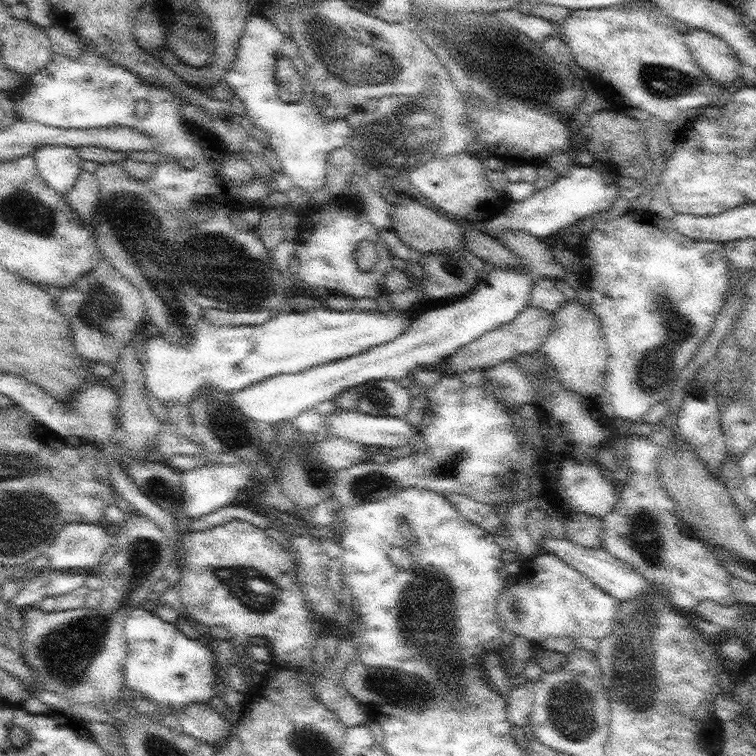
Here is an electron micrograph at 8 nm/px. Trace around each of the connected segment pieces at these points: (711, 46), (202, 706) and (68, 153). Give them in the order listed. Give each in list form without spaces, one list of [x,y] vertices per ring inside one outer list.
[[[698,29],[686,33],[686,45],[690,47],[702,71],[714,83],[732,87],[740,78],[742,63],[734,49],[724,39]]]
[[[210,701],[197,702],[182,707],[172,719],[184,733],[204,742],[219,745],[232,734],[230,724],[224,714],[216,712]]]
[[[42,146],[34,152],[36,167],[58,194],[65,196],[76,184],[78,176],[83,172],[82,157],[72,146]]]

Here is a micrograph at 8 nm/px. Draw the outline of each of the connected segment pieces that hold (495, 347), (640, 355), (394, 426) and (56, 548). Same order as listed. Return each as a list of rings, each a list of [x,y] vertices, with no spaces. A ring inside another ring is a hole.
[[[528,305],[512,322],[486,332],[474,342],[466,344],[466,346],[454,352],[449,357],[444,372],[441,373],[444,376],[456,376],[468,370],[494,367],[519,355],[530,355],[530,352],[538,351],[542,347],[546,337],[550,335],[552,323],[554,323],[554,312],[546,312],[544,308]]]
[[[605,212],[593,214],[594,229],[586,234],[582,243],[584,246],[584,257],[581,258],[580,271],[573,280],[581,288],[582,293],[591,300],[591,308],[600,316],[604,336],[608,342],[607,377],[606,388],[612,394],[612,406],[616,408],[616,414],[630,424],[645,423],[646,414],[652,410],[652,406],[667,401],[677,390],[672,382],[676,376],[680,376],[682,369],[694,361],[696,352],[704,344],[708,334],[714,328],[714,322],[720,314],[720,310],[726,304],[728,298],[728,288],[732,282],[732,269],[730,269],[730,259],[726,255],[724,245],[721,242],[692,240],[678,232],[676,228],[669,225],[668,228],[655,226],[654,223],[643,220],[636,220],[632,213],[624,213],[614,219],[604,218]]]
[[[358,409],[338,410],[338,412],[332,412],[326,416],[325,430],[327,431],[327,439],[347,439],[366,446],[388,446],[390,448],[413,444],[415,451],[424,449],[423,439],[418,428],[408,424],[406,419],[406,415],[402,417],[372,416]]]
[[[104,522],[67,524],[54,537],[47,552],[50,559],[48,568],[59,571],[98,570],[102,554],[114,544],[106,530]]]

